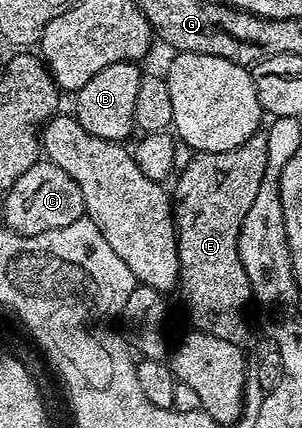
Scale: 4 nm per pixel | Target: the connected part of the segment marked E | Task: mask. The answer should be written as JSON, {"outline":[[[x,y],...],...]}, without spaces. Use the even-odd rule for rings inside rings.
{"outline":[[[257,133],[250,136],[245,143],[222,153],[201,151],[193,154],[192,160],[175,176],[176,195],[174,191],[174,218],[176,220],[176,248],[180,262],[180,281],[178,295],[184,298],[184,307],[188,310],[191,326],[207,335],[222,337],[231,343],[243,344],[248,335],[248,323],[244,320],[243,311],[248,303],[253,302],[250,277],[242,269],[242,259],[238,257],[238,233],[242,221],[246,221],[258,185],[266,173],[267,134]]]}

